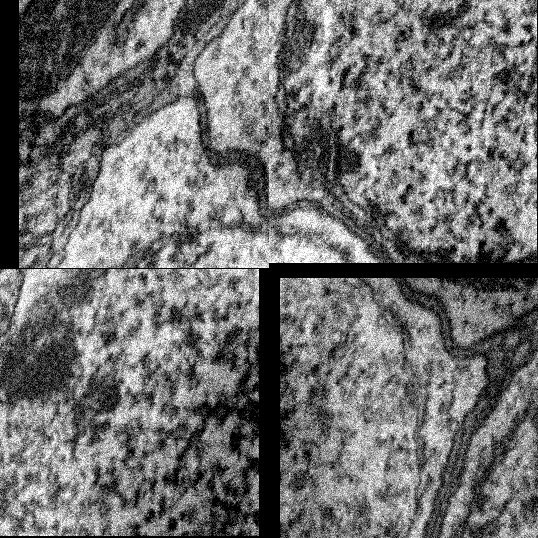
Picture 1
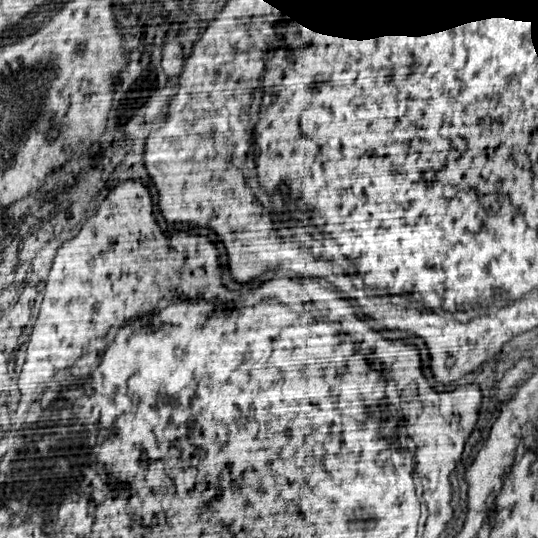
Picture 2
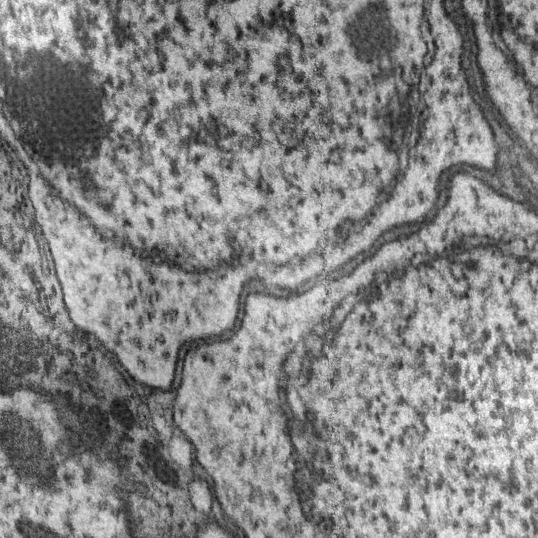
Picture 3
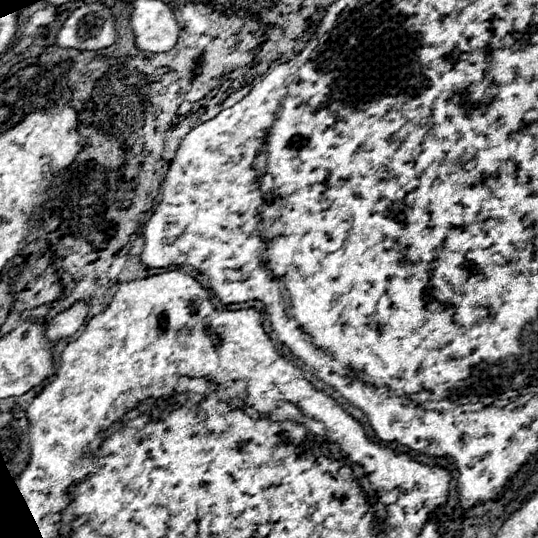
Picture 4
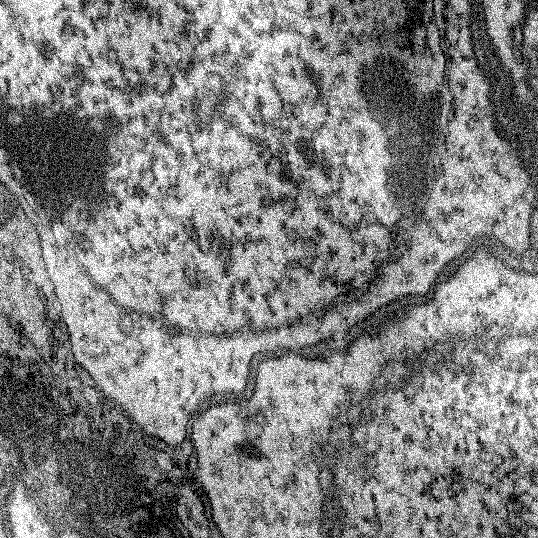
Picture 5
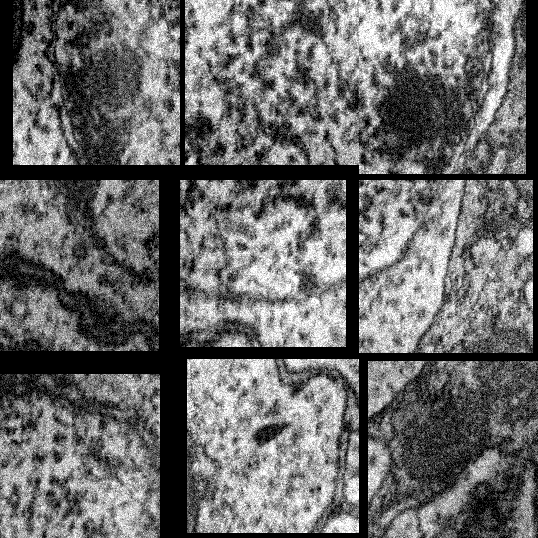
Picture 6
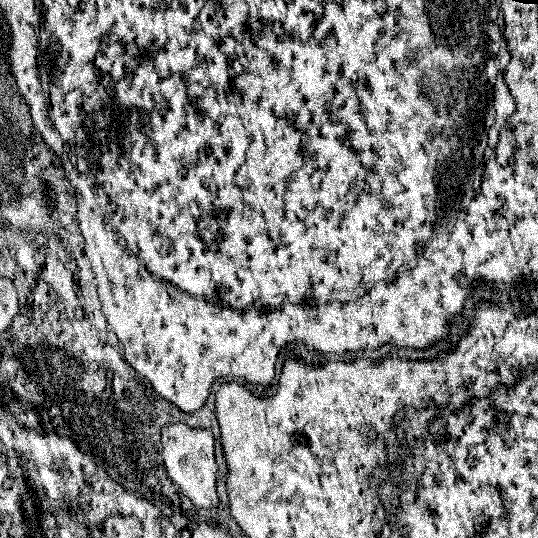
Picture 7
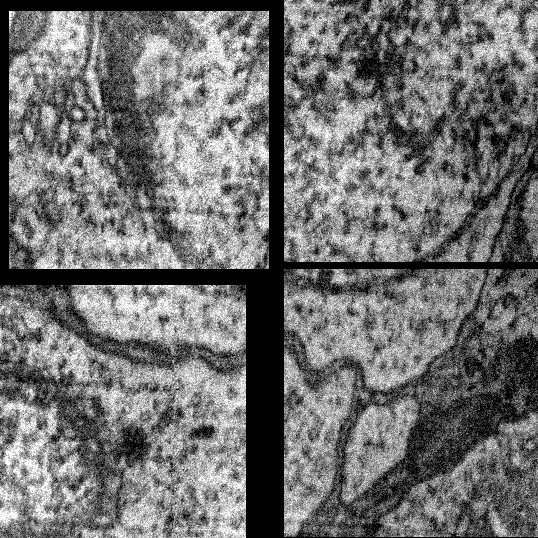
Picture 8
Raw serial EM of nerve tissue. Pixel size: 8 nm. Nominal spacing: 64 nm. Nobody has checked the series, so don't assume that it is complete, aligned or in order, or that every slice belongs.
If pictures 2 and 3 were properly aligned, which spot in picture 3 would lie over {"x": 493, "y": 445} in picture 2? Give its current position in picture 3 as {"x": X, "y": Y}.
{"x": 502, "y": 106}

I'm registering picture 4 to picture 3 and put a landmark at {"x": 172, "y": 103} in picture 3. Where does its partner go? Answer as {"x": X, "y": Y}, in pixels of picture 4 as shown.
{"x": 412, "y": 170}

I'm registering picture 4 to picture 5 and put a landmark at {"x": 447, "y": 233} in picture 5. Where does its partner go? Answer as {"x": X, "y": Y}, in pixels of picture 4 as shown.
{"x": 442, "y": 435}

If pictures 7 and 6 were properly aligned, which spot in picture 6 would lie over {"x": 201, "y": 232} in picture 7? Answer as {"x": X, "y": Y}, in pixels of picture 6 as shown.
{"x": 332, "y": 218}

